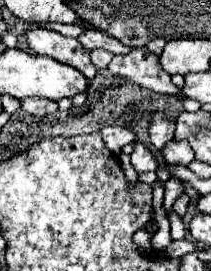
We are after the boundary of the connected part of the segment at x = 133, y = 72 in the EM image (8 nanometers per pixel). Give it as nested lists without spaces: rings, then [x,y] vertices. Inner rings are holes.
[[[145,47],[131,49],[127,55],[115,55],[109,71],[155,93],[181,97],[181,91],[171,83],[171,75],[161,69],[159,57]]]

